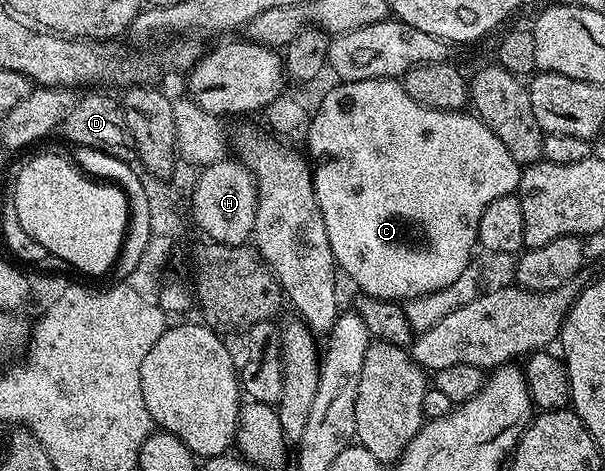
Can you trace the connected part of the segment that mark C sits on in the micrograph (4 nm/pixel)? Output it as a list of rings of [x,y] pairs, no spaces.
[[[372,78],[365,81],[346,81],[333,84],[329,89],[332,90],[321,99],[320,106],[311,114],[306,148],[312,152],[318,207],[326,223],[330,251],[339,272],[343,276],[345,273],[357,285],[361,294],[397,303],[409,301],[411,297],[418,295],[442,291],[442,287],[450,287],[450,283],[454,283],[454,279],[458,279],[458,275],[462,275],[462,271],[466,271],[473,264],[472,252],[477,252],[478,249],[476,236],[482,211],[486,211],[486,207],[490,207],[494,199],[513,196],[519,190],[522,166],[516,162],[514,155],[510,155],[510,151],[506,151],[502,139],[498,139],[498,135],[494,135],[490,127],[483,125],[479,117],[468,111],[422,107],[422,103],[414,103],[414,99],[406,95],[399,80]]]

